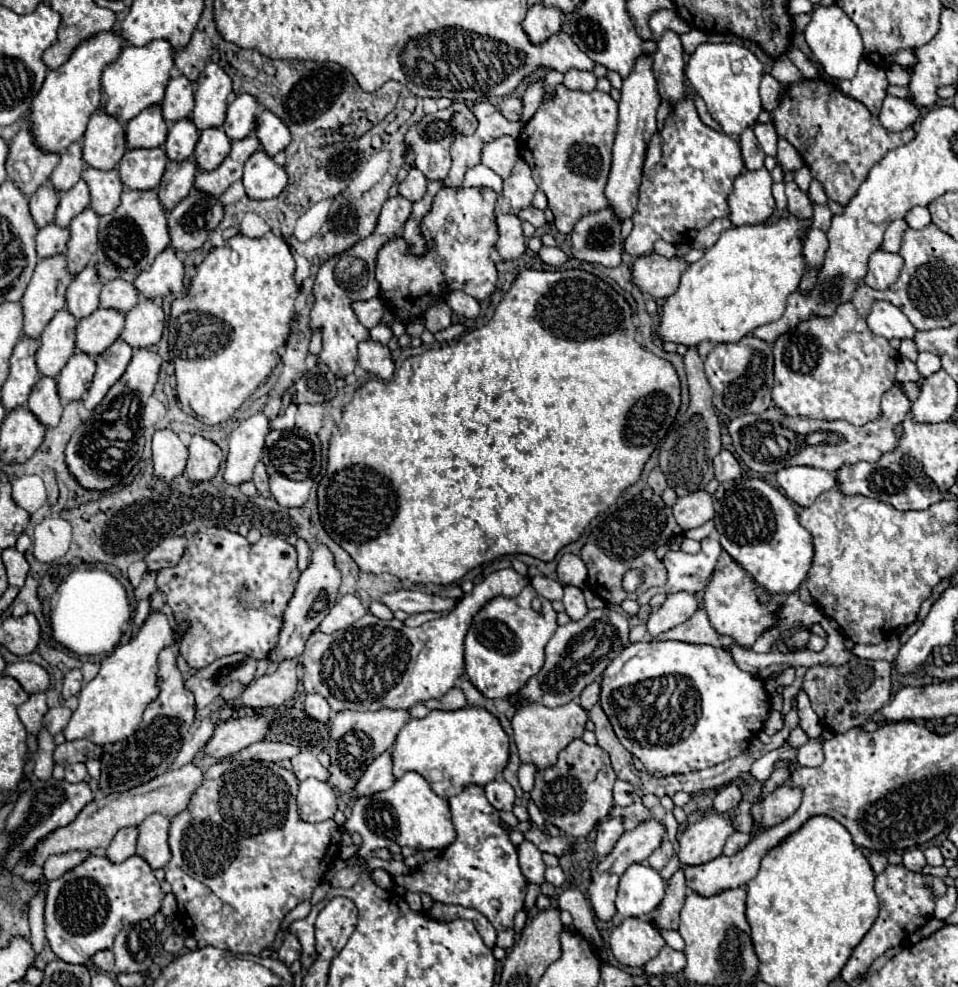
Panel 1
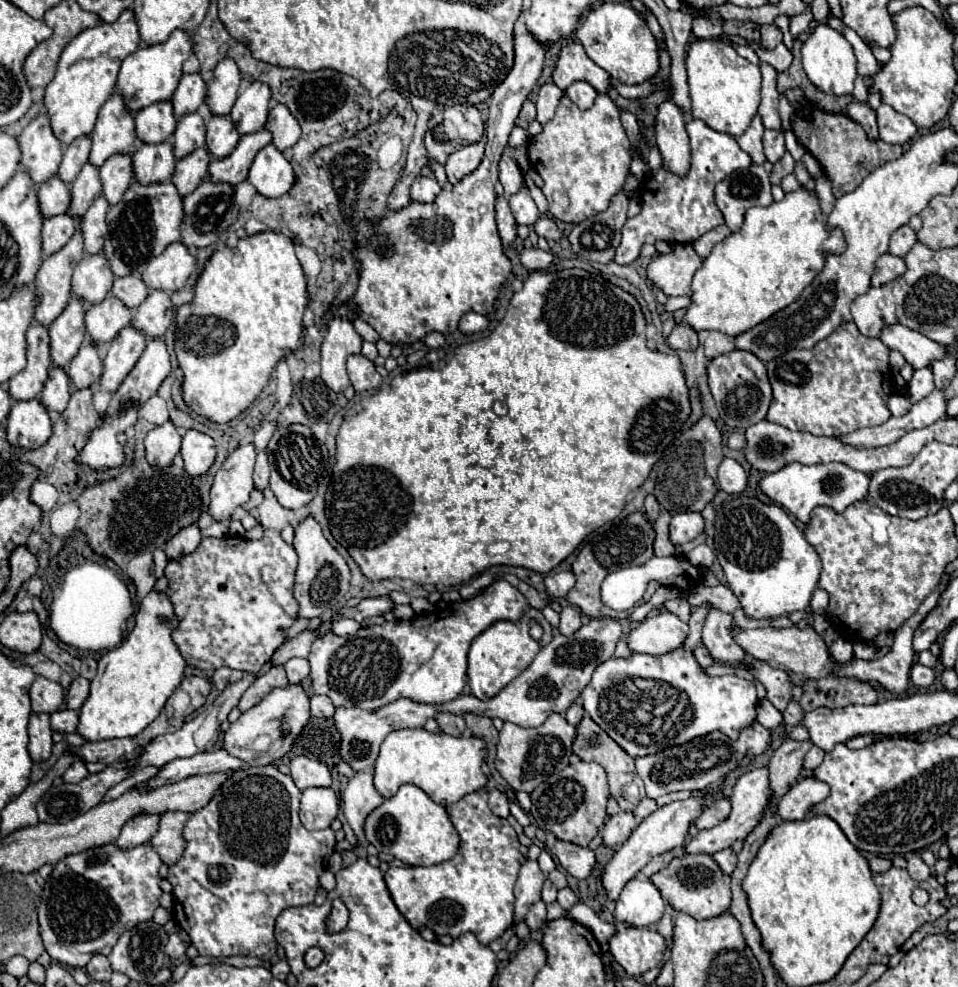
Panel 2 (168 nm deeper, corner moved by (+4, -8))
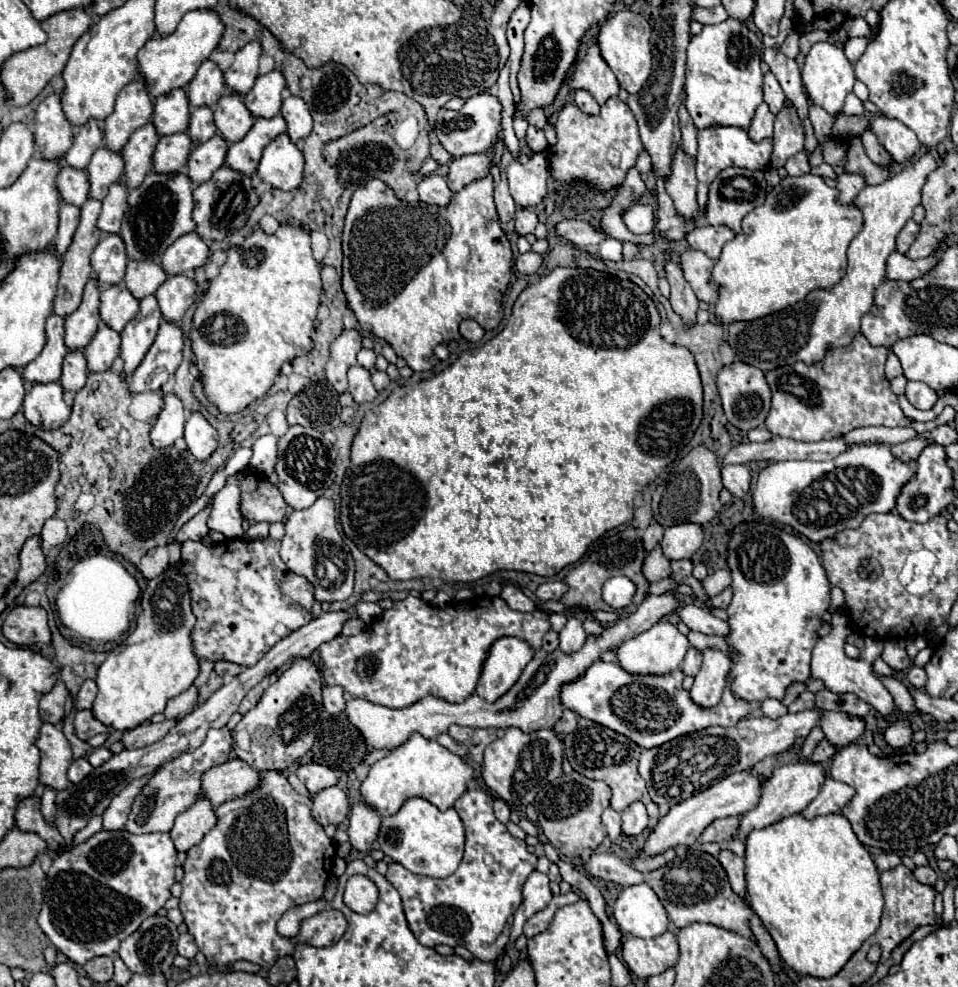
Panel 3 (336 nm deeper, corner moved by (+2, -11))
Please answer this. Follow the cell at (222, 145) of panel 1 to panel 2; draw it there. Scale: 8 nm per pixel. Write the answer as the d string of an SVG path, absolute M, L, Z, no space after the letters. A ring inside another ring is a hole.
M213 115L207 123L207 149L213 157L227 157L239 143L239 133L229 115Z

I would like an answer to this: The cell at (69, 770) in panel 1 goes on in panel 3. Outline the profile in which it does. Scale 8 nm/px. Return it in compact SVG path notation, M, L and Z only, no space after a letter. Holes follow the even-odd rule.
M79 758L79 760L73 760L73 762L71 762L67 776L69 776L69 780L71 780L73 784L79 784L91 770L93 770L93 766L87 762L87 758Z

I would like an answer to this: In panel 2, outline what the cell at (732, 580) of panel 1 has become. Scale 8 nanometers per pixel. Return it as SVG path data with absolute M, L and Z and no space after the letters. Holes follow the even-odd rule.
M711 609L703 625L703 645L707 647L715 663L739 663L745 659L745 651L733 641L733 619L729 613Z

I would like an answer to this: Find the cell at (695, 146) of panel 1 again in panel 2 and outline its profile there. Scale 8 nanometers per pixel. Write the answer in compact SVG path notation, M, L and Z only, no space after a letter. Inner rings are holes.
M693 119L687 123L687 133L691 139L691 153L693 153L691 171L685 177L675 177L673 173L659 169L655 175L651 175L645 181L643 191L645 195L651 195L651 197L641 199L643 211L637 217L627 219L627 223L623 225L623 239L621 239L621 245L615 249L615 257L613 257L615 263L619 265L633 263L639 257L639 251L645 243L657 243L657 241L667 241L671 245L693 243L703 233L723 223L723 215L715 205L713 189L723 177L727 177L737 169L745 169L753 161L747 153L743 153L743 149L739 149L739 143L735 137L727 133L719 133L707 127L699 119Z

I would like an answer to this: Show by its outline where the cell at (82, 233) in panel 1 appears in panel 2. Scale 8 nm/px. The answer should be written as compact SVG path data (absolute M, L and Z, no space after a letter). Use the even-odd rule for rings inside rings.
M97 197L93 201L93 205L89 207L89 211L83 215L83 223L79 225L79 229L85 235L85 253L99 253L103 247L103 237L107 233L107 223L105 223L105 215L107 215L107 199L105 197Z

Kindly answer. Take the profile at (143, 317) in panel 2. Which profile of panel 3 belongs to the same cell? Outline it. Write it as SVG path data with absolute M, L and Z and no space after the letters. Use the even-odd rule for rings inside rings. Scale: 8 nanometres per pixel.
M169 276L155 292L163 322L179 322L195 302L195 282L187 276Z

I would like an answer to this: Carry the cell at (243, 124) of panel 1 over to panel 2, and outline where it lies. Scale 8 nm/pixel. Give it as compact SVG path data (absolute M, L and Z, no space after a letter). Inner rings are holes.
M253 81L243 93L239 93L231 109L231 119L241 135L263 129L269 113L269 99L271 99L271 87L259 81Z

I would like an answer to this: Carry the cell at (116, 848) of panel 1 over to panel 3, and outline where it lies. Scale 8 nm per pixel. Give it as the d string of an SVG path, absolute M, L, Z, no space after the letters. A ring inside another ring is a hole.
M227 726L219 728L219 730L209 730L205 744L201 748L197 748L197 752L181 754L179 758L157 768L155 776L143 788L141 796L137 796L137 800L133 802L133 808L131 808L127 826L125 826L127 832L131 832L131 834L169 832L173 828L173 820L201 798L201 788L199 788L201 774L213 766L227 762L231 758L231 746L233 746L233 738L231 738L231 732Z

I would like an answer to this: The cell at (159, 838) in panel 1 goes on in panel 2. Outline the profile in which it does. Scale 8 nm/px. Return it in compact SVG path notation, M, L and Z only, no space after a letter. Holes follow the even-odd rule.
M167 811L161 815L159 831L151 839L151 845L161 855L161 861L167 865L173 865L183 855L187 841L183 841L181 833L183 833L183 825L187 823L187 817L191 817L191 813L183 813L183 811Z

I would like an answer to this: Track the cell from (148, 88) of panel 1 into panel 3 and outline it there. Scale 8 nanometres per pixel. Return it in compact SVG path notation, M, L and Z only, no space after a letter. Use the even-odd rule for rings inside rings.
M193 10L183 16L177 30L169 38L151 38L137 54L137 70L145 80L147 92L153 98L167 94L175 88L187 88L201 62L205 62L217 48L223 24L213 10Z

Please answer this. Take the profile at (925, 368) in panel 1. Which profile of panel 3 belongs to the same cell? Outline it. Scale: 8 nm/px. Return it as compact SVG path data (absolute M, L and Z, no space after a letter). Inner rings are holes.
M907 382L907 390L905 396L909 398L909 402L919 408L919 410L931 410L933 404L937 402L937 392L927 386L925 382Z

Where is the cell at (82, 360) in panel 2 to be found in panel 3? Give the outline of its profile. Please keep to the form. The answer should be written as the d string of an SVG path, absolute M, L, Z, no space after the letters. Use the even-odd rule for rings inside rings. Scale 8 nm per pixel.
M101 324L93 340L85 346L83 354L87 360L89 372L105 372L111 368L113 360L119 356L119 332L113 332L109 326Z

